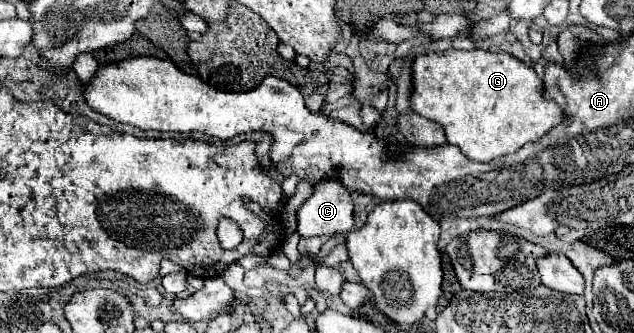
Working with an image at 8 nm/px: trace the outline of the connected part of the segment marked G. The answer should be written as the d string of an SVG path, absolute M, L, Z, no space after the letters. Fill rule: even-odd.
M447 50L423 54L415 58L413 80L413 110L441 124L449 144L459 146L463 154L477 162L513 154L563 122L563 110L543 96L543 78L531 66L505 52Z

